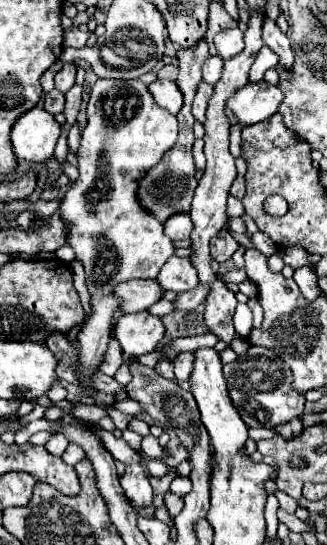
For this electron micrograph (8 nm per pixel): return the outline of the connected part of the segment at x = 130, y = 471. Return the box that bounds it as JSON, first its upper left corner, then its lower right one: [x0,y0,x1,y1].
[121,463,153,511]

